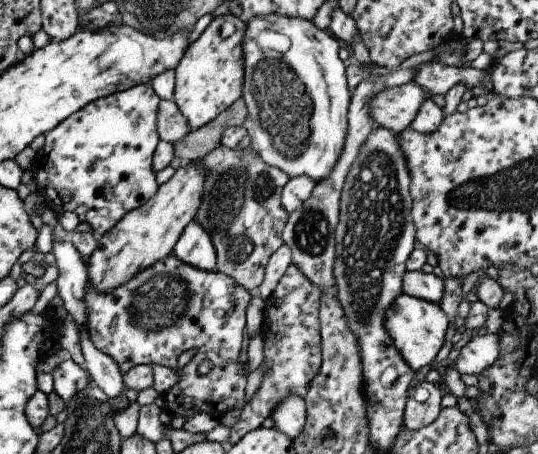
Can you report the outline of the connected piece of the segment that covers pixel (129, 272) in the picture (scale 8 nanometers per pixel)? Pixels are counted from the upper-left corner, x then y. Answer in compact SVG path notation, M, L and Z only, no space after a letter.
M192 160L181 165L166 183L159 185L156 193L136 209L126 213L122 219L104 235L96 237L96 247L86 260L87 284L96 293L112 293L124 285L132 275L148 269L156 261L171 254L180 233L190 221L200 205L202 183L206 179L204 167Z

